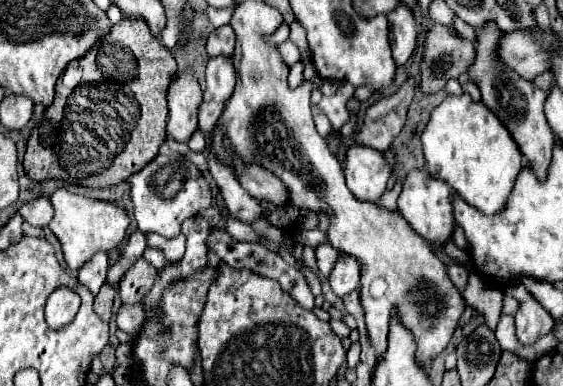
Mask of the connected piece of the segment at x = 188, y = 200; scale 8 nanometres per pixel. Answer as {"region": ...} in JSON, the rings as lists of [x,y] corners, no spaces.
{"region":[[[167,151],[159,153],[151,163],[147,163],[139,173],[129,177],[131,201],[135,209],[135,221],[141,233],[157,233],[167,239],[173,239],[181,233],[181,223],[201,209],[211,205],[211,189],[203,179],[201,171],[181,153]]]}

